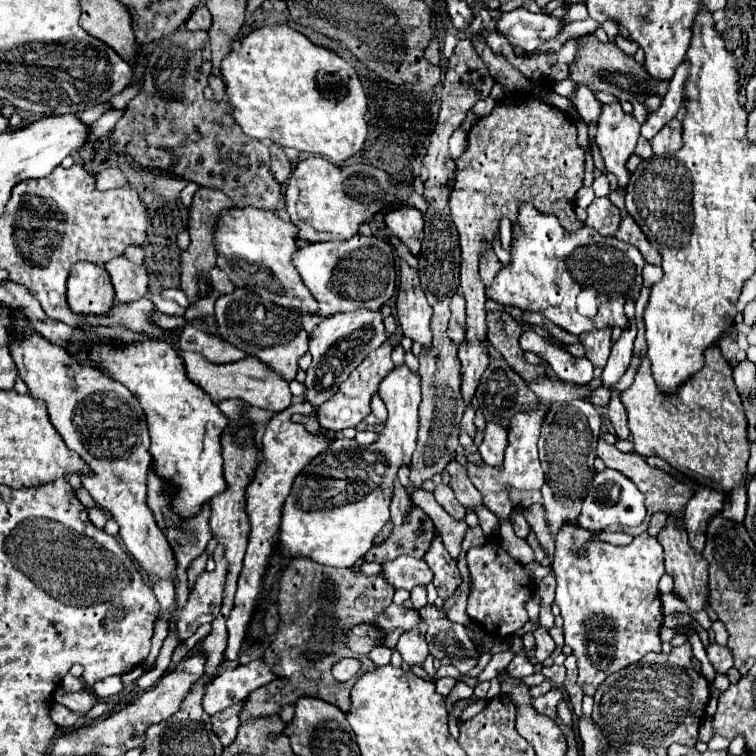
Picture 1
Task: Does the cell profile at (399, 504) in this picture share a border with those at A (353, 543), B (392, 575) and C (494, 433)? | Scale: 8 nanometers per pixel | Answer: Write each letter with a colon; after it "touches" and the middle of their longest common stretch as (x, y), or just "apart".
A: touches (390, 499)
B: apart
C: apart

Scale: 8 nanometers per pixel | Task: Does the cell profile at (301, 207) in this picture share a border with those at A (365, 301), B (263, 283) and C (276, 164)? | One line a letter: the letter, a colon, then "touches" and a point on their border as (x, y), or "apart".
A: touches (333, 239)
B: touches (297, 228)
C: touches (291, 174)

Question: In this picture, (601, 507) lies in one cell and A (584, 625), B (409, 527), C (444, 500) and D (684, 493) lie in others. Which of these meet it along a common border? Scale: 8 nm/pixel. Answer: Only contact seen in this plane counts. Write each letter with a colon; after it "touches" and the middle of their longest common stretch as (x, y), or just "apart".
A: touches (584, 528)
B: apart
C: apart
D: touches (637, 489)

